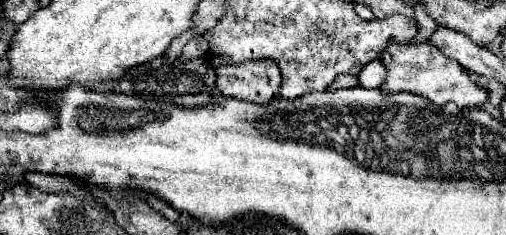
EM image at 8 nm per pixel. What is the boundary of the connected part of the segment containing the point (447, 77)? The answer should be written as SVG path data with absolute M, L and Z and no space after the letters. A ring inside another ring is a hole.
M394 42L386 48L380 60L388 68L388 78L380 86L382 92L414 92L432 100L438 106L446 102L456 102L460 108L468 108L468 106L482 106L484 102L488 102L488 90L478 86L470 78L470 72L458 64L458 60L448 58L432 42L422 42L422 44Z

